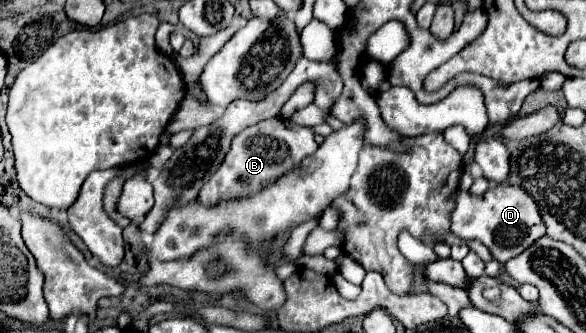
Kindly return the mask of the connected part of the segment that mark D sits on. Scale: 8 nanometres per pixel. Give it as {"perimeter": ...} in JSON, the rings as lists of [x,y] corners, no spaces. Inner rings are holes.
{"perimeter":[[[497,184],[481,196],[459,190],[455,200],[457,206],[451,214],[451,232],[459,238],[481,240],[491,250],[493,258],[501,264],[519,256],[523,250],[527,250],[533,244],[533,240],[545,236],[545,224],[541,220],[539,206],[521,186]]]}

